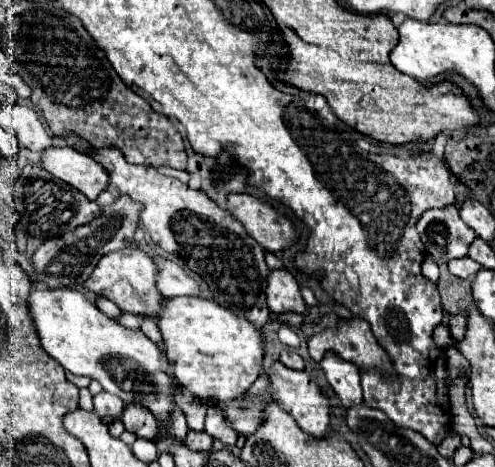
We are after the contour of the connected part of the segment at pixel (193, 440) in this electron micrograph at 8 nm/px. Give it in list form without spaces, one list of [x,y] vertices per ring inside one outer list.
[[[188,431],[186,435],[186,443],[190,445],[190,449],[198,449],[198,451],[208,451],[212,447],[212,437],[208,433],[196,433],[196,431]]]

